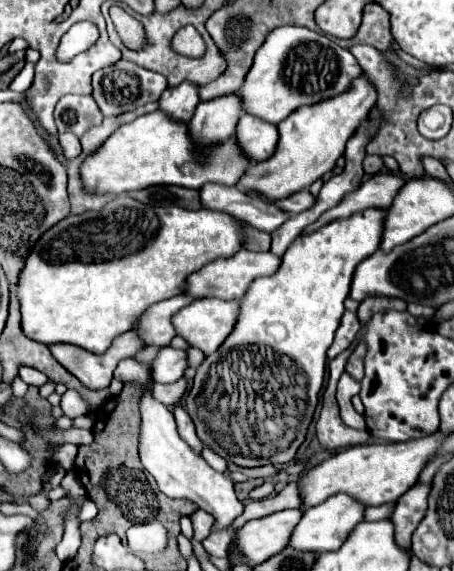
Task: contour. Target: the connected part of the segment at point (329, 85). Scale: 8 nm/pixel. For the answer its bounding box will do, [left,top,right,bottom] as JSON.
[239,26,361,124]

